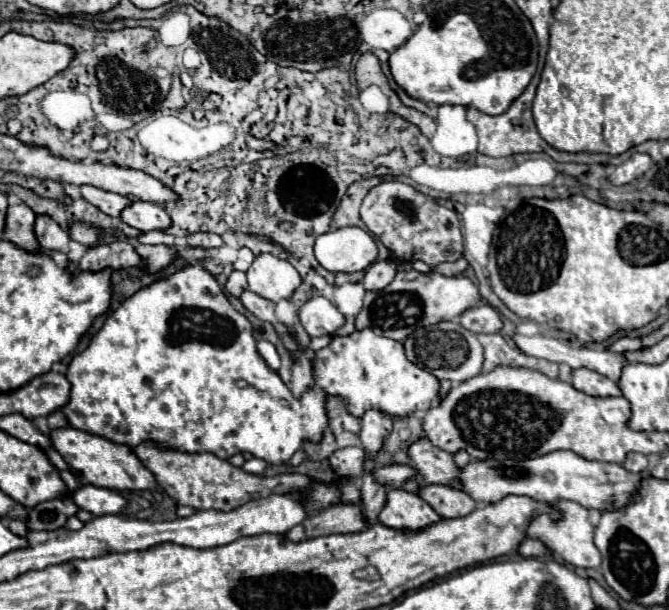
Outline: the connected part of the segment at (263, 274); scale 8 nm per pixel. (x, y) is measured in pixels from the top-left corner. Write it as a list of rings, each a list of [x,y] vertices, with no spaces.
[[[259,253],[247,271],[249,289],[265,299],[281,301],[291,299],[301,283],[297,269],[271,253]]]

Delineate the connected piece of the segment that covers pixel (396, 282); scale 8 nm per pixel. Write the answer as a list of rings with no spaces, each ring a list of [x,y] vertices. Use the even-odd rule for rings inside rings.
[[[415,269],[411,271],[397,271],[395,279],[383,289],[383,291],[367,291],[363,299],[363,307],[355,317],[357,329],[373,329],[375,335],[395,339],[403,343],[407,335],[417,331],[419,327],[429,327],[439,321],[453,321],[463,311],[477,307],[481,303],[481,295],[477,291],[477,285],[463,277],[445,277],[441,273],[419,273]]]

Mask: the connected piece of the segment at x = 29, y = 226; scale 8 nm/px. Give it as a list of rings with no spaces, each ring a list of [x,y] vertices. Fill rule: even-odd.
[[[9,205],[7,209],[7,227],[3,231],[3,239],[13,241],[25,251],[43,251],[33,233],[35,213],[27,205]]]

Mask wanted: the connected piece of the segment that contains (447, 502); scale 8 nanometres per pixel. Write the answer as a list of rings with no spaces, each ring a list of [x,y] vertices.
[[[425,485],[419,491],[419,497],[425,499],[433,511],[445,519],[465,517],[475,509],[475,501],[465,491],[447,485]]]

